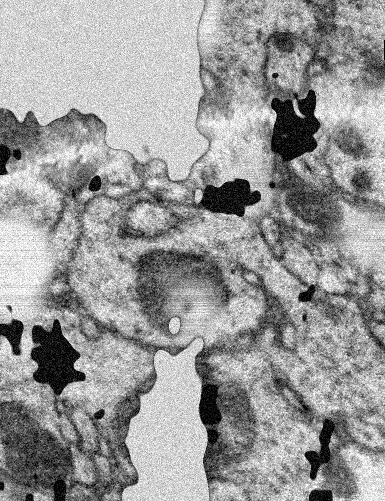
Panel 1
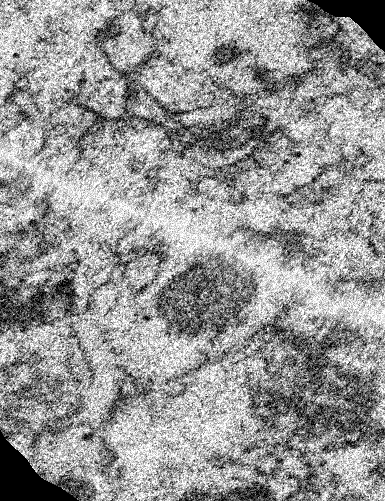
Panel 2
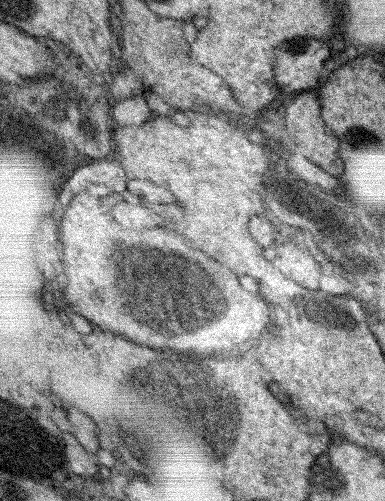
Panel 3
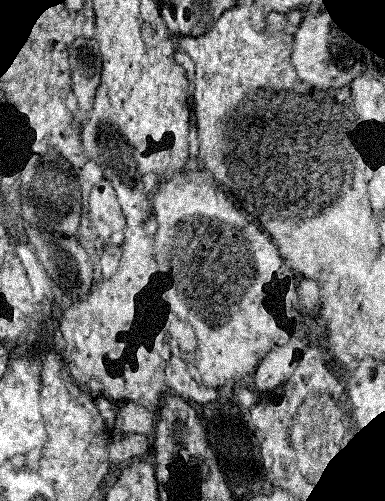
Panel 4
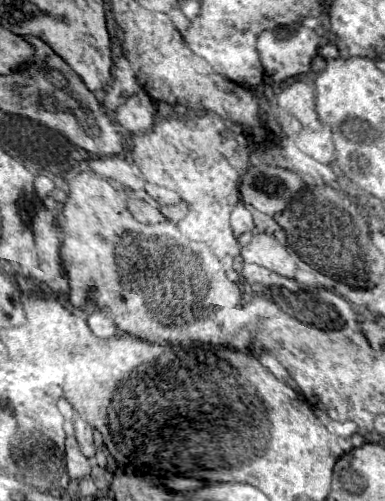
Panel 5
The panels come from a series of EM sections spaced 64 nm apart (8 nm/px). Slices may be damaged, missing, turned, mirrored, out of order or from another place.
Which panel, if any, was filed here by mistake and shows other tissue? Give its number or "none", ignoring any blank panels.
none

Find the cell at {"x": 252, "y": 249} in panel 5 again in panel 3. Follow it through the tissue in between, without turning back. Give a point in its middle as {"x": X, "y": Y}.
{"x": 296, "y": 263}

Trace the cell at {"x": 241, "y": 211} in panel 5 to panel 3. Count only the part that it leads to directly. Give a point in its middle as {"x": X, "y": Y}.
{"x": 263, "y": 232}

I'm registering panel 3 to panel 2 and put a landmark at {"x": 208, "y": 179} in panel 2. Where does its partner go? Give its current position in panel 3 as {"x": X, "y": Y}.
{"x": 266, "y": 221}

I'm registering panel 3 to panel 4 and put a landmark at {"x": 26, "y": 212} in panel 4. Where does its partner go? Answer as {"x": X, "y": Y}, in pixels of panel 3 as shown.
{"x": 353, "y": 219}

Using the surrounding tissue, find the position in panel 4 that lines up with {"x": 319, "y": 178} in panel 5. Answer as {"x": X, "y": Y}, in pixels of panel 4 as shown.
{"x": 30, "y": 251}

